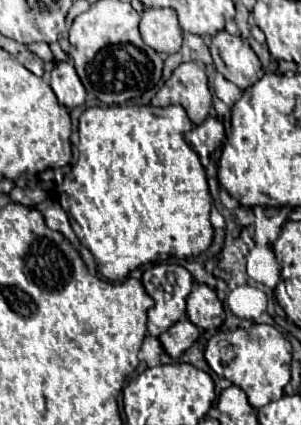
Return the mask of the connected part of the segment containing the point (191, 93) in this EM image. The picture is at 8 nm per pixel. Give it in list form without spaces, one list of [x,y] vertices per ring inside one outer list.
[[[196,62],[180,64],[152,98],[152,106],[184,106],[192,124],[202,124],[212,108],[206,72]]]

